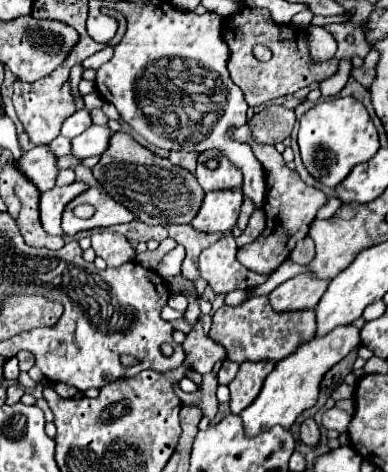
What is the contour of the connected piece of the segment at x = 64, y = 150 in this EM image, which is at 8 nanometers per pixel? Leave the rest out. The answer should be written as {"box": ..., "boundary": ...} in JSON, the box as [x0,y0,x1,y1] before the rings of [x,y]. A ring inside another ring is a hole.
{"box":[50,136,72,156],"boundary":[[[58,136],[54,142],[50,142],[50,148],[54,150],[56,156],[66,156],[66,154],[72,154],[72,144],[70,144],[70,138],[64,138],[64,136]]]}

